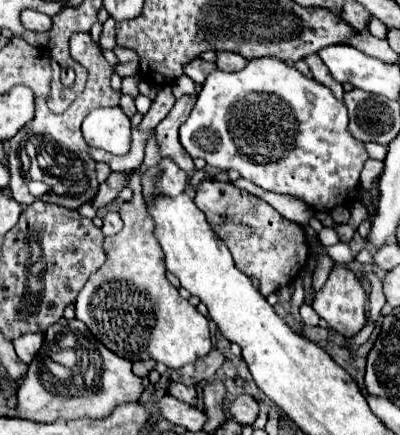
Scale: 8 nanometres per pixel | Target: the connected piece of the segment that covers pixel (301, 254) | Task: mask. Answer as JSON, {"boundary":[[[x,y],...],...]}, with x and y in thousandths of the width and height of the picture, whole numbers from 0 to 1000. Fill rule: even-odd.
{"boundary":[[[508,414],[493,428],[488,469],[513,492],[548,552],[568,561],[588,611],[613,634],[643,639],[648,671],[658,680],[673,680],[678,671],[718,657],[748,630],[748,621],[758,621],[763,598],[773,598],[778,589],[773,552],[758,520],[708,501],[668,464],[588,432],[578,418]]]}

